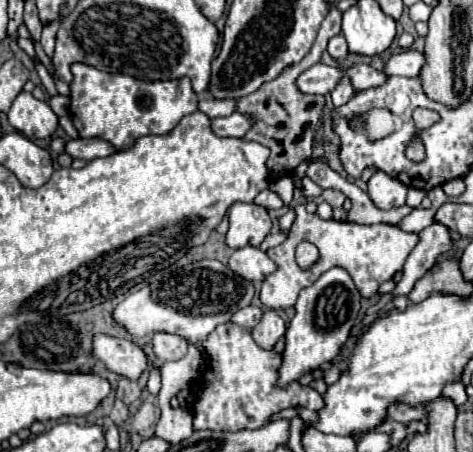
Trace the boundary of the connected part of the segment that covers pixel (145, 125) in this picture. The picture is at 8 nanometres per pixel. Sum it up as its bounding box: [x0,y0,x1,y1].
[70,63,198,151]

